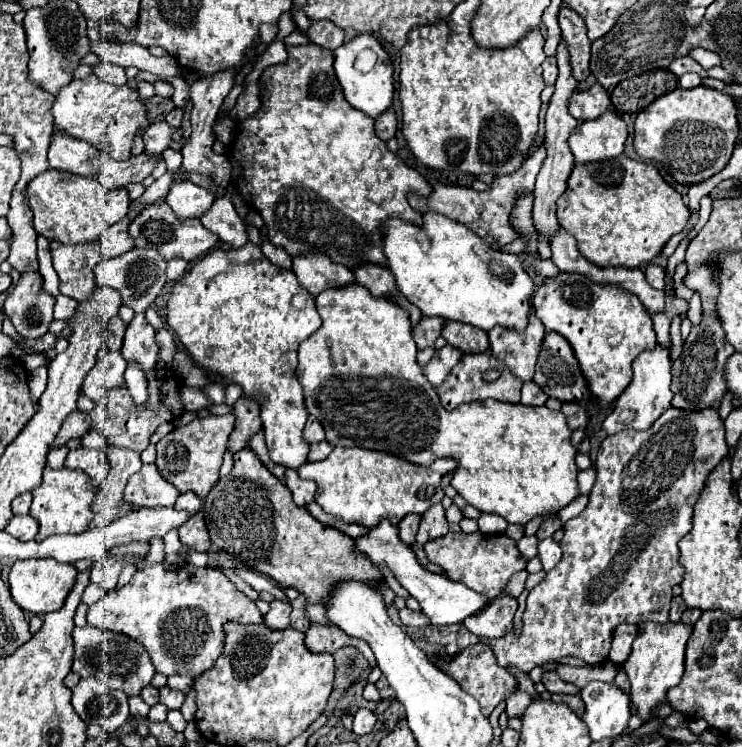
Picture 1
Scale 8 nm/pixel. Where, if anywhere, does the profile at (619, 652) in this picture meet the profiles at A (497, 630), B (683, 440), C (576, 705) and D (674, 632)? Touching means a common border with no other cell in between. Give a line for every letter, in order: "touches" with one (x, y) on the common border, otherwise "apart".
A: apart
B: touches (611, 635)
C: apart
D: touches (631, 644)

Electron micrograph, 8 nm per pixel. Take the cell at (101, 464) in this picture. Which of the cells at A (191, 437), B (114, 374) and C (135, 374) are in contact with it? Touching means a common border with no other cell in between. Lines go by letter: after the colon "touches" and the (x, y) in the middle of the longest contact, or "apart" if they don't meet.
A: apart
B: apart
C: apart

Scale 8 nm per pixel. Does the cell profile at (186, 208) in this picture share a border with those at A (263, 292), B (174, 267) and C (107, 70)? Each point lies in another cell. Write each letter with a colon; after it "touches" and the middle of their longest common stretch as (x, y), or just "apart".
A: apart
B: apart
C: apart

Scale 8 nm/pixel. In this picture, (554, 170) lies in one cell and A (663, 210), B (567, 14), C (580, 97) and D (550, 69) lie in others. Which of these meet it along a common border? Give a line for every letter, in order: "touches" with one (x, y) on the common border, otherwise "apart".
A: touches (561, 195)
B: touches (569, 61)
C: touches (568, 110)
D: touches (558, 70)

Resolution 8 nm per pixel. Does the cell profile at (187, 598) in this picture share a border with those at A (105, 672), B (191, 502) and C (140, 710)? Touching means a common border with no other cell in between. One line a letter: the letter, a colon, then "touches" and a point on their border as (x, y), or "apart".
A: touches (130, 639)
B: apart
C: apart

